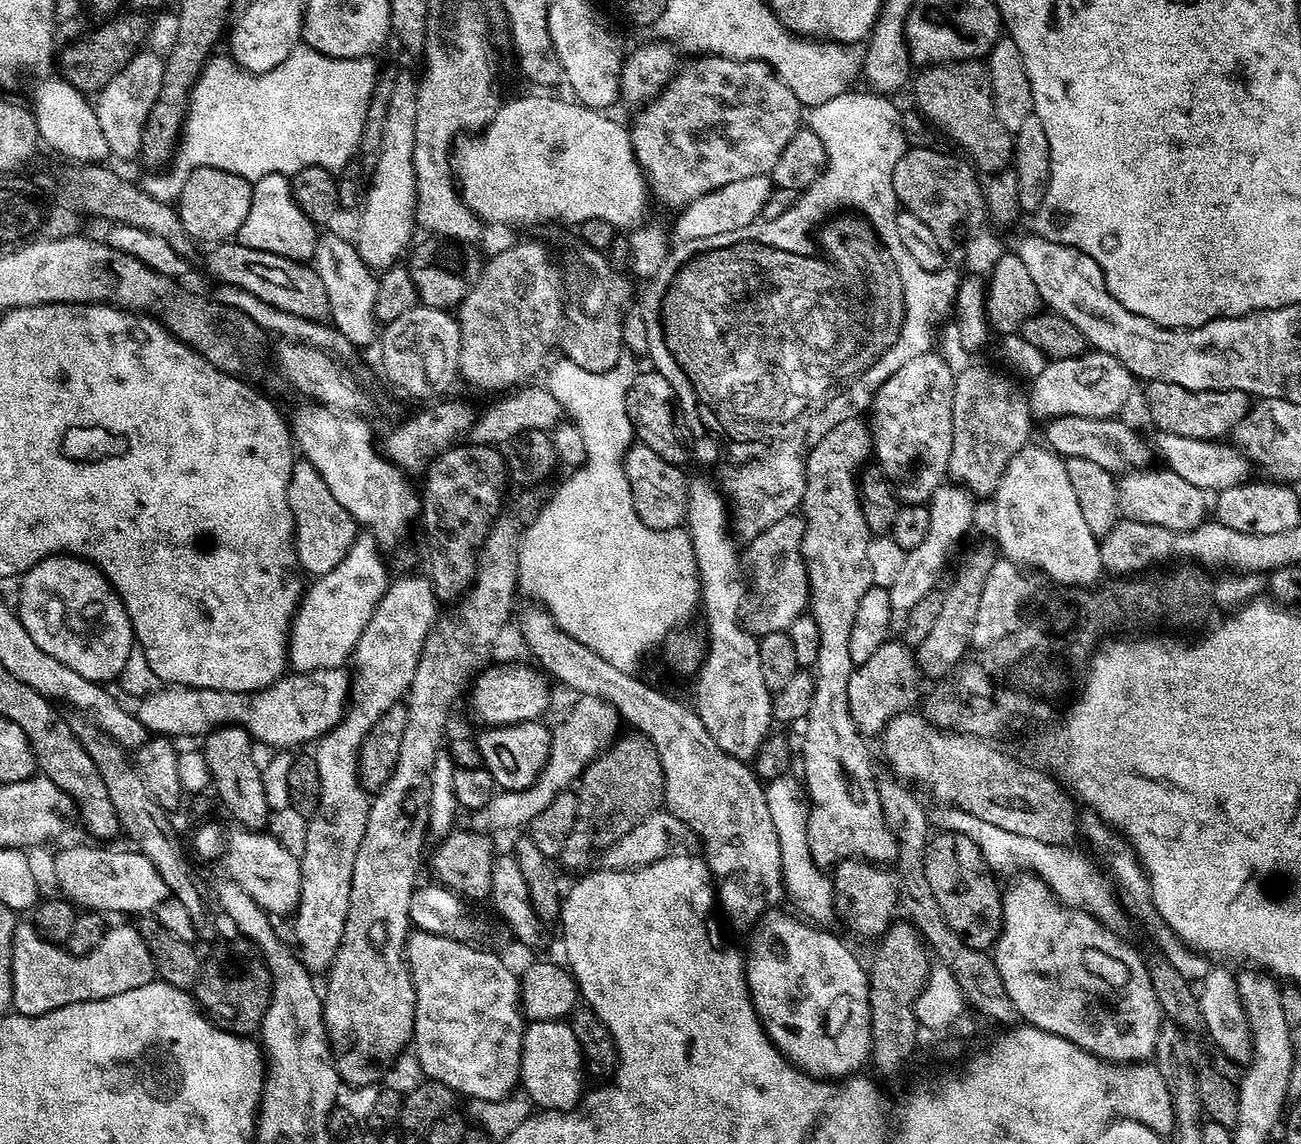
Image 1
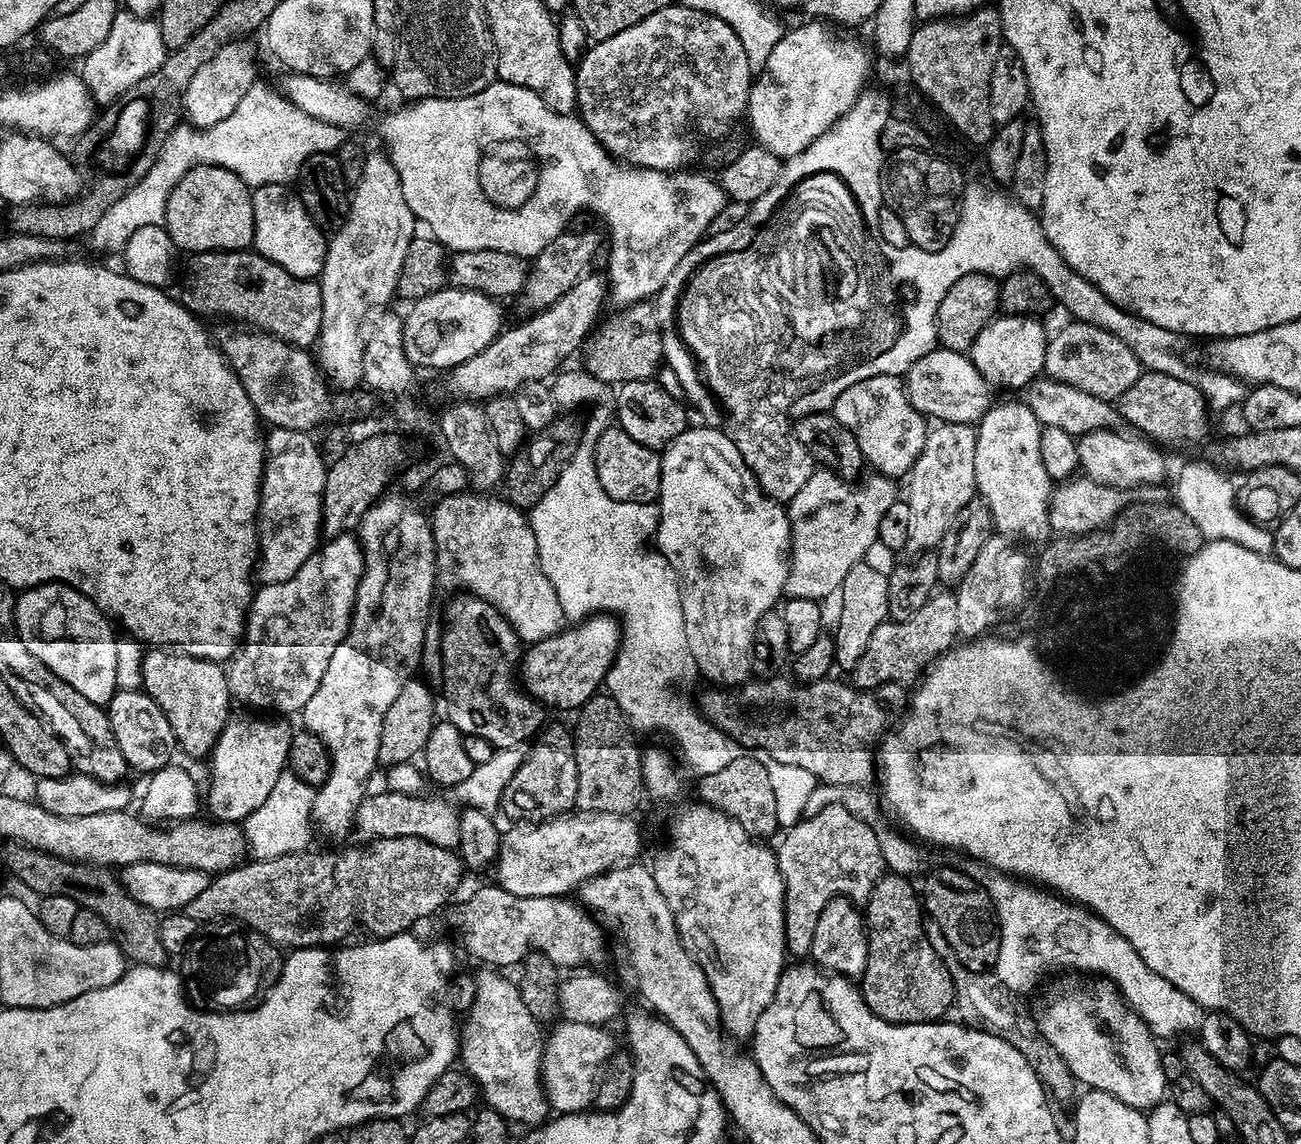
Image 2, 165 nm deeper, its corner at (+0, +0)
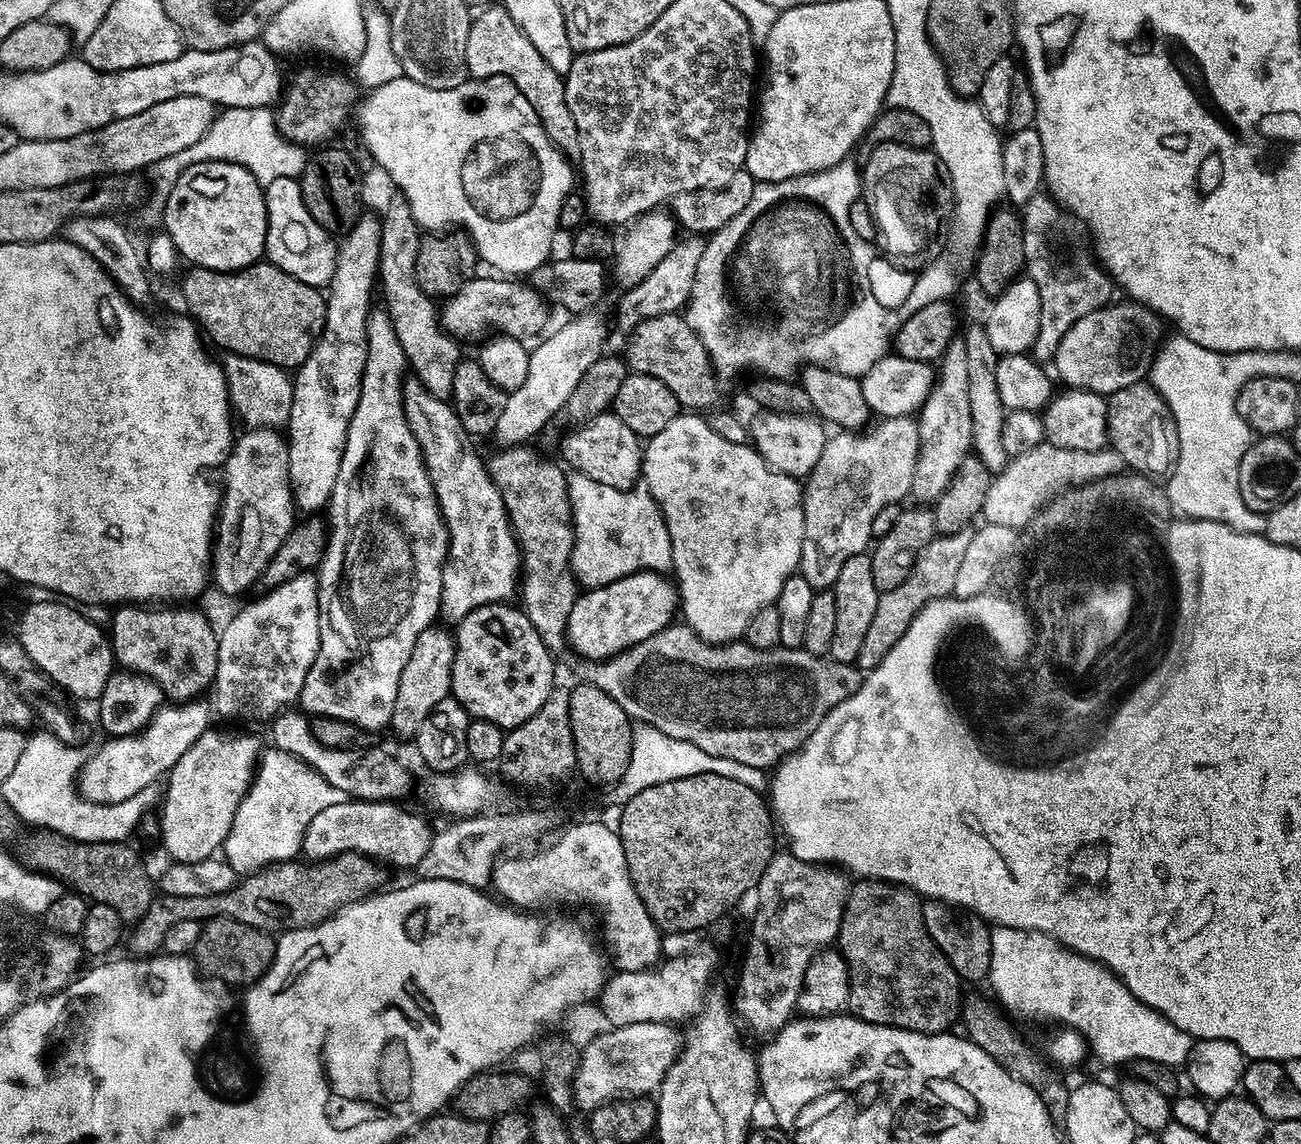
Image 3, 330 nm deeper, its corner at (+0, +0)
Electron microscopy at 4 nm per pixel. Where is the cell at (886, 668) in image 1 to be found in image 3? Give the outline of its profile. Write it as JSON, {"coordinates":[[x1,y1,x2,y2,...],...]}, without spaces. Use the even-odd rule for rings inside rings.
{"coordinates":[[967,527,960,532,937,534,918,554,916,564,910,570,906,582,894,586,894,590,882,592,878,602,878,610,874,610,874,618,866,630,866,638,862,642,862,650,858,654,856,664,861,669,871,670,878,667,882,658,906,634,910,622,922,611,925,604,932,600,943,600,952,596,954,581,958,579,958,566,962,566,962,558,966,554,966,546,970,546,973,529]]}

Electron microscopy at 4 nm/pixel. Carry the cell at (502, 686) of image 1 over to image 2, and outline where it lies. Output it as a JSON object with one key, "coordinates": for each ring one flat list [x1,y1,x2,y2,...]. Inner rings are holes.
{"coordinates":[[593,614,571,626,565,627,559,634,546,640,540,640,531,645,523,653,518,665,518,680,525,693,533,700,539,700,545,709,557,708,560,712,578,710,589,698,601,691,602,685,607,681,608,671,620,648,620,626,611,615]]}

